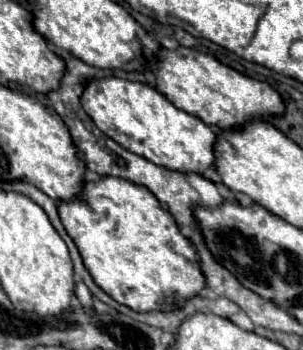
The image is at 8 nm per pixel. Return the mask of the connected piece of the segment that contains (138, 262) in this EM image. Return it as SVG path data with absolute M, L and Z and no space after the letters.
M105 175L99 181L85 181L77 197L59 201L57 211L93 281L117 303L133 311L155 311L161 299L173 305L199 295L205 287L193 243L181 235L149 189Z

